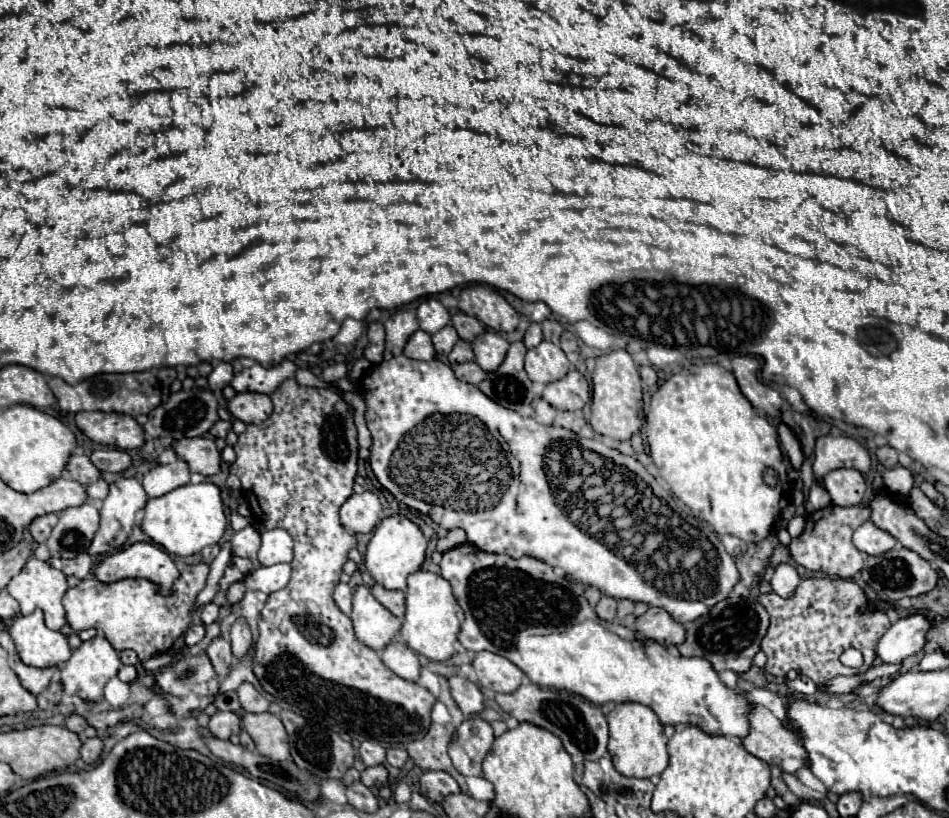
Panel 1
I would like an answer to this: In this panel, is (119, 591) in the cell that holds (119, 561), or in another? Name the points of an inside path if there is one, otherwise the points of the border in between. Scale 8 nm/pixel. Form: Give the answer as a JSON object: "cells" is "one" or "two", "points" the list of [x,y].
{"cells":"two","points":[[92,576],[106,584],[128,578],[143,578],[155,584],[159,595],[171,596],[173,594],[174,582],[178,580],[181,574],[180,569]]}

